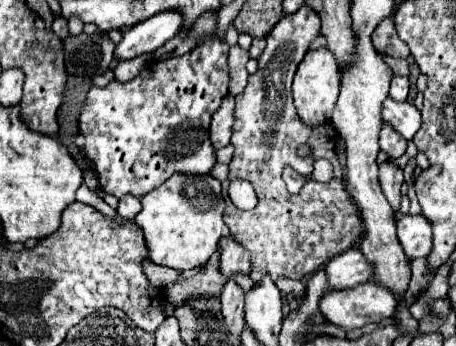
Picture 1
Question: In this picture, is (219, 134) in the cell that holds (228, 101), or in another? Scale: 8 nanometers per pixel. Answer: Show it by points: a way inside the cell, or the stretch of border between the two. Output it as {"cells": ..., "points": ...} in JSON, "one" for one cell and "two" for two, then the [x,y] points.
{"cells":"one","points":[[225,118]]}

